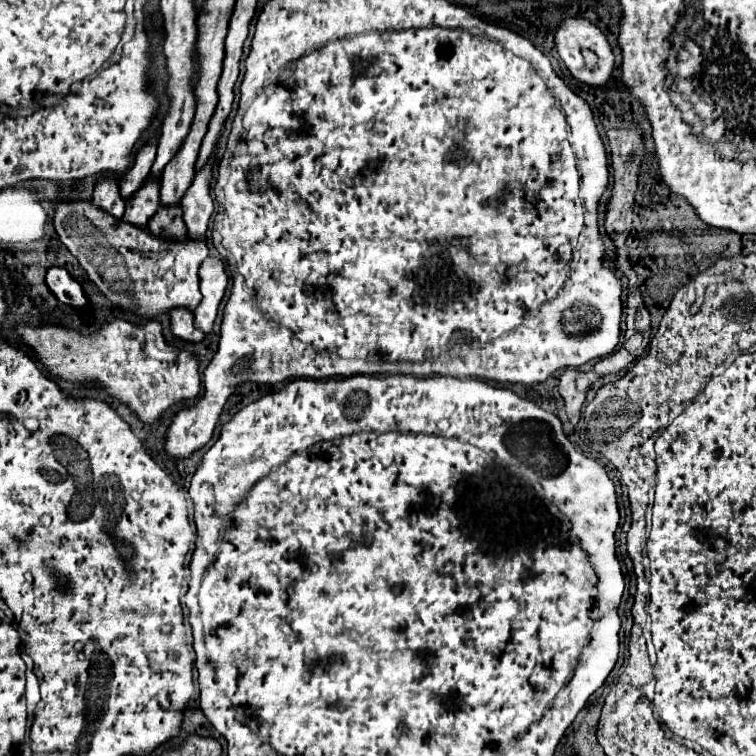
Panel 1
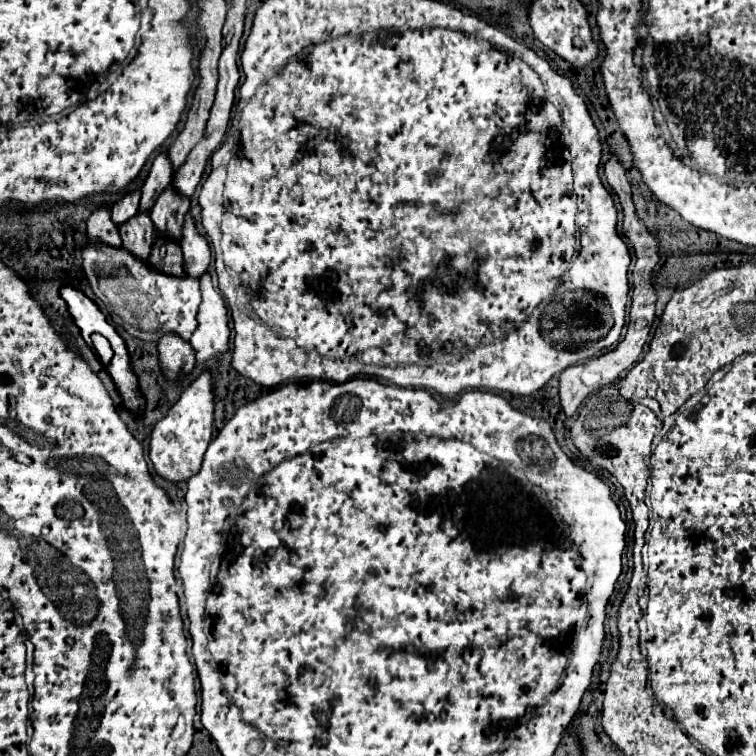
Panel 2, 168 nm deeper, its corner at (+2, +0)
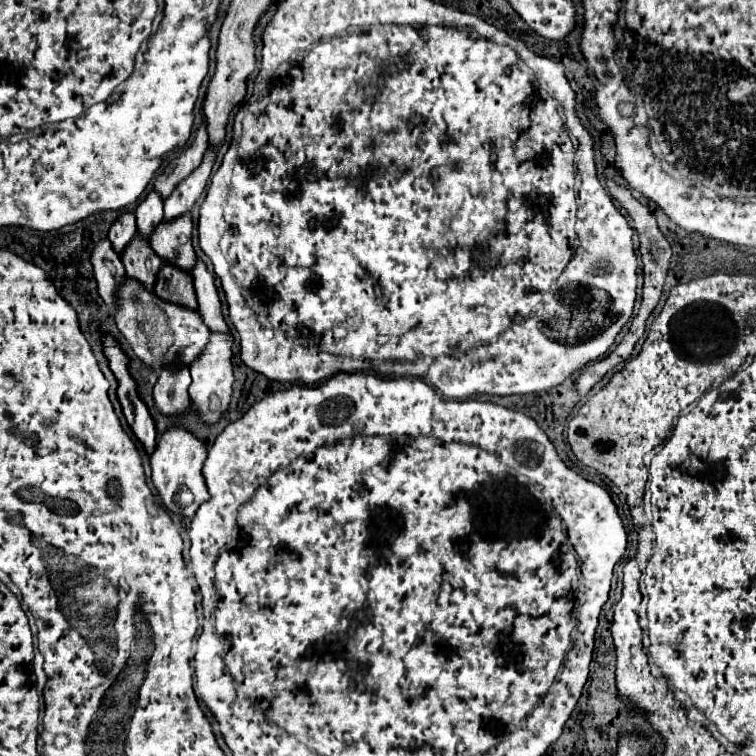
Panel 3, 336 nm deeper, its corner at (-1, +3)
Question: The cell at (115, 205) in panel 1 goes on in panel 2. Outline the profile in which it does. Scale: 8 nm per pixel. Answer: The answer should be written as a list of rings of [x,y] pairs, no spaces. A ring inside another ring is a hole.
[[[108,207],[96,209],[88,217],[86,227],[88,227],[88,235],[90,235],[92,241],[104,241],[104,243],[108,243],[112,247],[120,247],[118,227],[116,227],[116,223],[112,223],[112,215],[110,215]]]

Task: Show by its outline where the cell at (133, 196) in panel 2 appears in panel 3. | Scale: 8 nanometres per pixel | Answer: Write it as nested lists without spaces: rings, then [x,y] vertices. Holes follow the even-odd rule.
[[[123,214],[109,230],[109,242],[117,254],[123,254],[123,248],[135,238],[137,226],[135,226],[135,216],[133,214]]]

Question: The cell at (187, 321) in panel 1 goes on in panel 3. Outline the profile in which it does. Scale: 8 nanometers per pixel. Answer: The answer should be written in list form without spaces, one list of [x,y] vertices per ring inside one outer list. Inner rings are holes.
[[[169,366],[161,372],[155,388],[153,388],[153,398],[155,398],[155,408],[163,416],[181,416],[189,410],[189,394],[187,388],[191,384],[191,374],[183,366]]]

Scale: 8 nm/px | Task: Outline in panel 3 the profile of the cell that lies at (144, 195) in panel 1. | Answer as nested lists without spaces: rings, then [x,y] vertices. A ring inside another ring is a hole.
[[[135,236],[131,240],[131,244],[125,248],[121,260],[123,260],[123,266],[125,266],[127,278],[139,280],[149,292],[153,292],[155,276],[161,268],[161,260],[159,260],[159,256],[155,256],[149,242],[145,238]]]

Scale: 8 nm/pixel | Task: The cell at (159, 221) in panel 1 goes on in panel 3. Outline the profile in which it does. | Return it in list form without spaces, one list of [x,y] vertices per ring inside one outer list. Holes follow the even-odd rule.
[[[171,264],[161,266],[157,274],[155,294],[163,300],[171,300],[175,304],[187,304],[187,308],[197,310],[197,298],[195,298],[191,276]]]

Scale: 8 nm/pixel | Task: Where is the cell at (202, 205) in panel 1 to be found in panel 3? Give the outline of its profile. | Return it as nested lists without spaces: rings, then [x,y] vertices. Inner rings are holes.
[[[197,260],[197,266],[193,268],[193,280],[195,280],[195,292],[199,300],[199,312],[203,312],[203,322],[211,332],[219,334],[231,334],[229,326],[221,314],[221,302],[217,296],[217,288],[213,284],[213,276],[207,272],[205,264]]]

